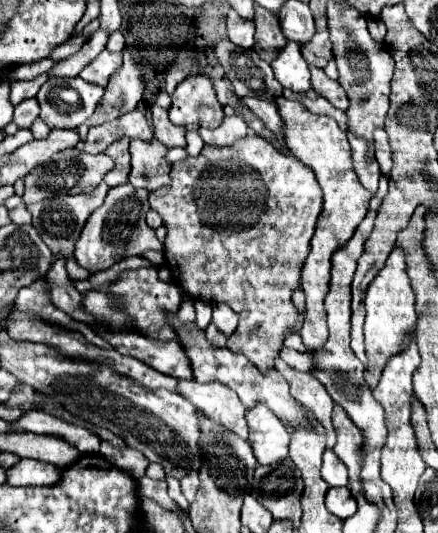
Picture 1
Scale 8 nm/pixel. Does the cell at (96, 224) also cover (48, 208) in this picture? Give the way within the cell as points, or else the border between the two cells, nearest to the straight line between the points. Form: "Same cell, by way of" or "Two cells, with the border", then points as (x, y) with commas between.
Two cells, with the border (90, 273), (90, 271), (82, 268), (77, 263), (74, 252), (87, 219), (104, 201)

